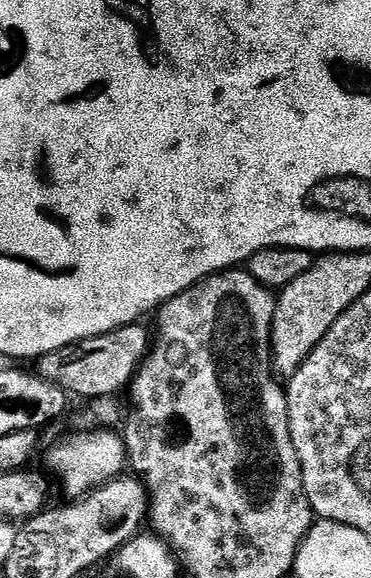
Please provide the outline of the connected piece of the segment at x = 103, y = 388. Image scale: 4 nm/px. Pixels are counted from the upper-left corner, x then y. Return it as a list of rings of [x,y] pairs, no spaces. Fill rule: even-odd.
[[[141,322],[128,324],[122,328],[111,330],[107,334],[99,334],[95,338],[80,340],[54,352],[49,352],[36,361],[36,371],[44,380],[50,380],[52,384],[58,384],[60,388],[64,388],[66,393],[73,395],[74,392],[77,396],[85,396],[86,401],[96,400],[98,396],[114,396],[124,393],[133,383],[133,376],[141,369],[141,363],[145,361],[151,347],[150,329],[148,332],[143,325],[144,323]]]

